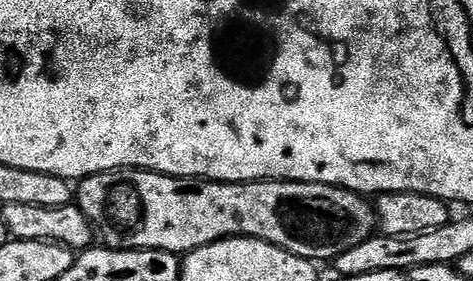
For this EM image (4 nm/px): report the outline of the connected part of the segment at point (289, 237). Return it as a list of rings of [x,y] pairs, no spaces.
[[[129,168],[129,178],[133,178],[133,182],[137,182],[137,190],[145,194],[145,210],[149,210],[149,218],[145,218],[144,231],[129,238],[117,238],[117,234],[113,234],[109,226],[105,226],[105,214],[101,213],[102,202],[105,202],[105,190],[113,186],[113,178],[90,174],[89,177],[80,179],[75,190],[76,206],[93,225],[96,237],[100,241],[102,238],[105,241],[102,243],[111,250],[117,250],[117,242],[121,242],[121,250],[166,250],[184,256],[191,250],[198,250],[224,238],[243,237],[270,242],[295,256],[308,258],[314,264],[322,264],[321,262],[332,263],[339,256],[343,256],[343,252],[363,244],[363,240],[372,238],[378,229],[374,203],[366,195],[359,194],[356,190],[344,190],[341,186],[280,180],[211,182],[200,178],[172,178],[170,174],[157,174],[154,170],[136,168]]]

